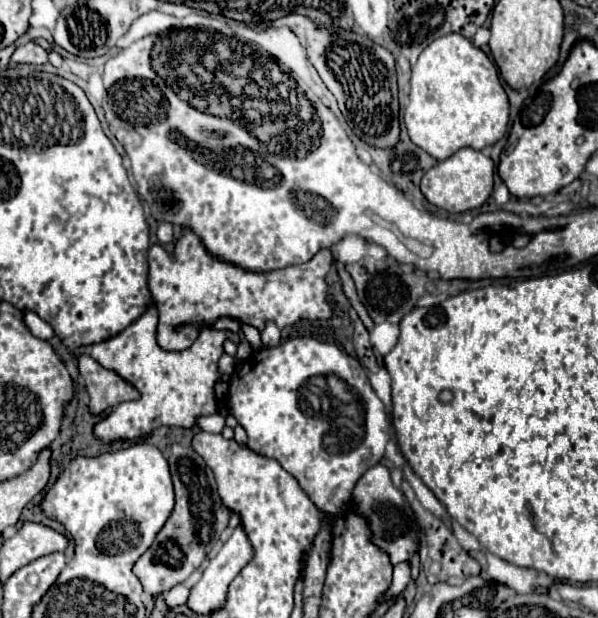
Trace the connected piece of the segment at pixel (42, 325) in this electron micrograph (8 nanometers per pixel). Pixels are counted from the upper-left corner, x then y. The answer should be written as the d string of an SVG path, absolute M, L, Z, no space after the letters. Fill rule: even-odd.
M27 312L27 328L37 338L43 338L43 340L49 340L51 338L51 326L47 322L43 322L35 312Z

